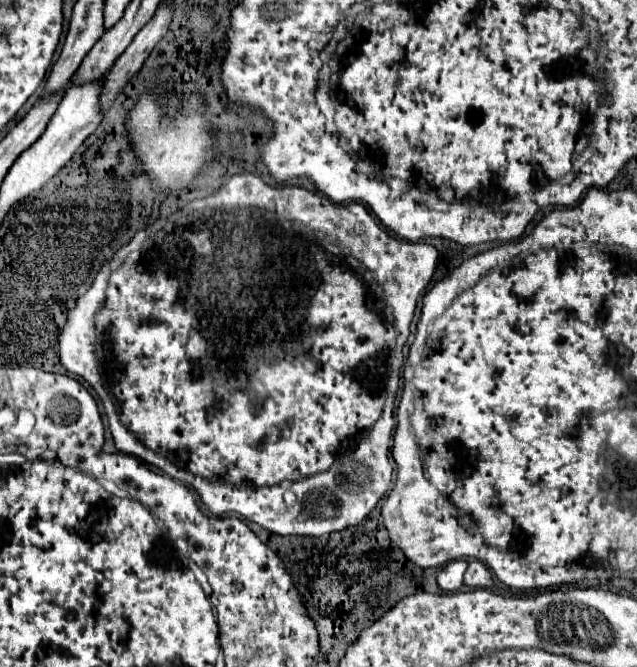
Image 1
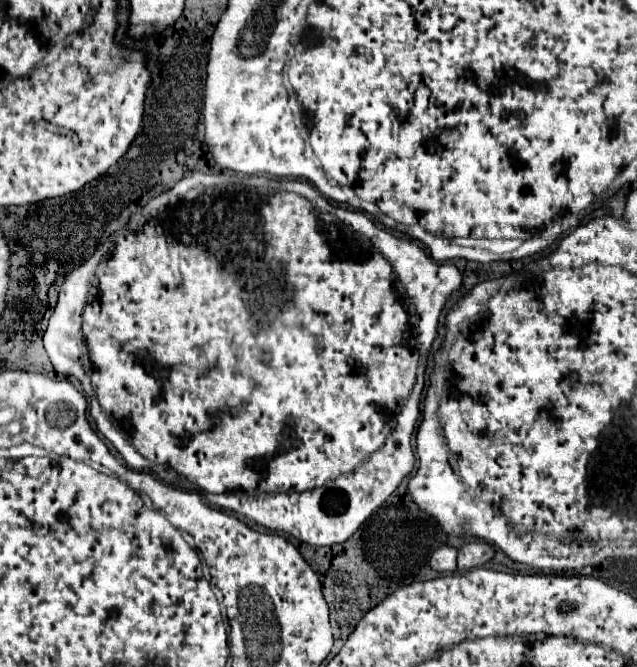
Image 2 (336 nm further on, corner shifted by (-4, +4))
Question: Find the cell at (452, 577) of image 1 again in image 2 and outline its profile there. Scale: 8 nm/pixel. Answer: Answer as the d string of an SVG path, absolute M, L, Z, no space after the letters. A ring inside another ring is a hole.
M442 546L438 548L432 558L430 558L430 566L436 570L436 572L454 572L456 570L456 556L458 552L454 548L448 548L448 546Z

